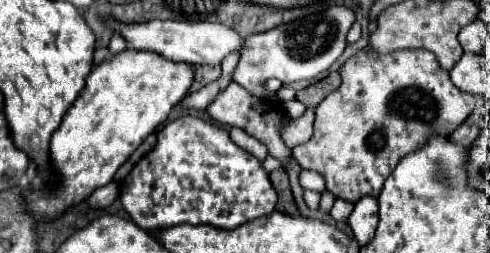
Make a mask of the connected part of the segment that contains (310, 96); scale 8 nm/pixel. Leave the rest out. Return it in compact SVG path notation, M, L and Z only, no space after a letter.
M330 73L326 79L302 89L296 93L296 99L302 101L306 107L316 107L328 93L332 93L334 89L338 89L340 85L340 75L338 73Z

